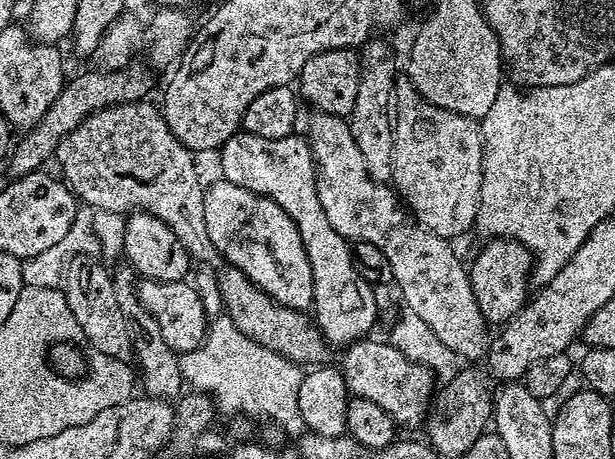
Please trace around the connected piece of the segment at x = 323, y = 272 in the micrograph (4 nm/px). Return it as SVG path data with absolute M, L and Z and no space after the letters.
M239 130L227 143L220 148L222 155L221 178L232 181L232 185L240 185L257 195L268 197L292 217L292 221L298 226L300 237L304 241L304 249L308 253L308 265L312 265L312 285L314 286L314 302L312 304L312 318L318 324L323 338L327 344L342 343L349 345L365 339L371 334L374 322L378 319L378 299L374 296L375 288L360 277L360 273L354 268L354 253L351 244L328 221L324 215L324 205L320 205L318 196L318 169L314 165L314 154L309 142L295 133L288 137L269 139L268 137L256 137L252 133Z

